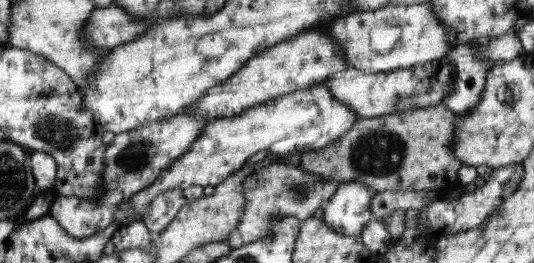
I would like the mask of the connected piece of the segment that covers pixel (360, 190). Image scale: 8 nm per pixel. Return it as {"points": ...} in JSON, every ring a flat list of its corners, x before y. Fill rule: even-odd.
{"points":[[340,182,336,194,323,206,323,223,340,235,361,239,367,224,374,219,371,212,372,193,362,183]]}

